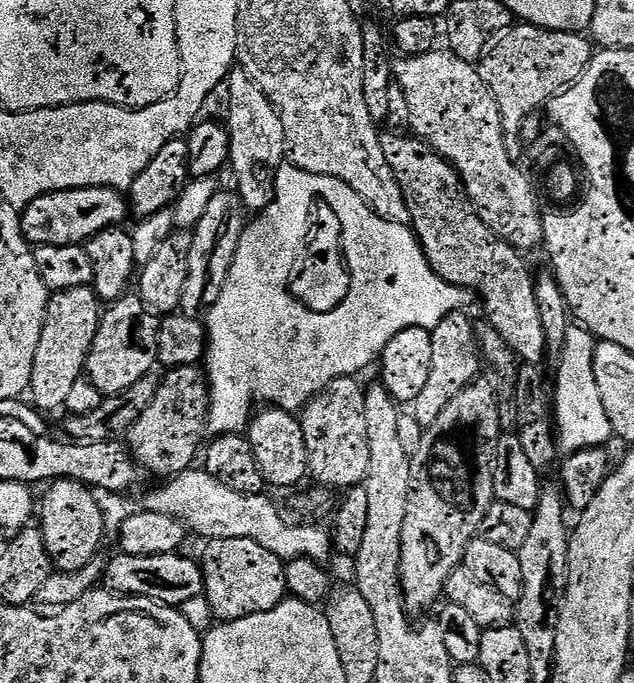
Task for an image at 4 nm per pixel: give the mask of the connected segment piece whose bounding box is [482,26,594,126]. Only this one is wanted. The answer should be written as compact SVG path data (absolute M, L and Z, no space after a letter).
M520 26L520 44L516 44L516 48L500 48L496 56L483 57L484 83L501 105L512 103L516 107L503 109L505 125L523 125L539 104L540 107L547 105L553 96L568 88L570 82L579 79L594 55L593 45L584 38L574 32L549 32L547 28Z

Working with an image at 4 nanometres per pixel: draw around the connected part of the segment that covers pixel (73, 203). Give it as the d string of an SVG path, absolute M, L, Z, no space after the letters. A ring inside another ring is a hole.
M75 188L65 192L51 192L30 202L20 216L20 229L24 239L32 246L80 246L107 228L123 225L124 215L127 217L129 212L125 197L113 188Z

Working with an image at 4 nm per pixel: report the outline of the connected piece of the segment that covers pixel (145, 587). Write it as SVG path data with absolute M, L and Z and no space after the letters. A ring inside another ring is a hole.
M169 554L167 556L125 556L108 560L102 577L102 584L109 592L123 598L133 596L133 601L149 600L152 604L165 604L165 609L176 610L187 600L200 600L204 594L204 570L188 556Z

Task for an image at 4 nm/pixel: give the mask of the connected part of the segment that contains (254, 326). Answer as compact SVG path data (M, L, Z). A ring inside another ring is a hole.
M260 214L255 217L256 220L249 226L245 232L239 233L239 240L237 242L237 250L234 254L233 264L229 268L228 277L225 280L225 284L222 286L221 294L218 296L218 300L207 309L208 320L206 319L206 375L208 378L208 390L210 393L210 399L208 402L208 427L207 431L213 434L240 434L247 429L249 421L252 420L254 415L254 409L256 407L256 400L260 406L271 406L273 409L283 409L287 413L296 414L301 410L308 407L308 404L316 399L319 392L323 392L328 385L335 382L335 380L343 380L345 378L355 377L356 372L363 370L367 364L375 365L378 357L384 348L390 342L390 338L394 338L398 334L402 334L402 330L407 328L426 328L433 329L438 326L438 322L442 322L448 316L453 315L457 311L456 303L459 302L460 296L462 296L461 289L455 288L452 285L446 283L445 280L441 280L436 272L428 264L428 259L424 256L423 250L411 229L411 227L398 224L398 246L380 246L380 248L370 248L366 252L370 252L370 260L368 256L364 256L366 252L362 250L362 258L346 258L346 263L354 274L354 278L349 278L349 294L346 298L346 302L342 302L342 306L339 306L339 311L335 312L335 315L328 317L308 317L307 314L300 312L298 307L295 307L294 300L288 295L288 288L291 283L288 280L288 253L290 252L290 246L292 243L288 241L288 238L294 234L288 224L280 222L280 220L270 220L270 214ZM374 252L382 252L382 258L378 260ZM380 262L380 266L376 268L368 268L366 270L366 264L376 264Z

